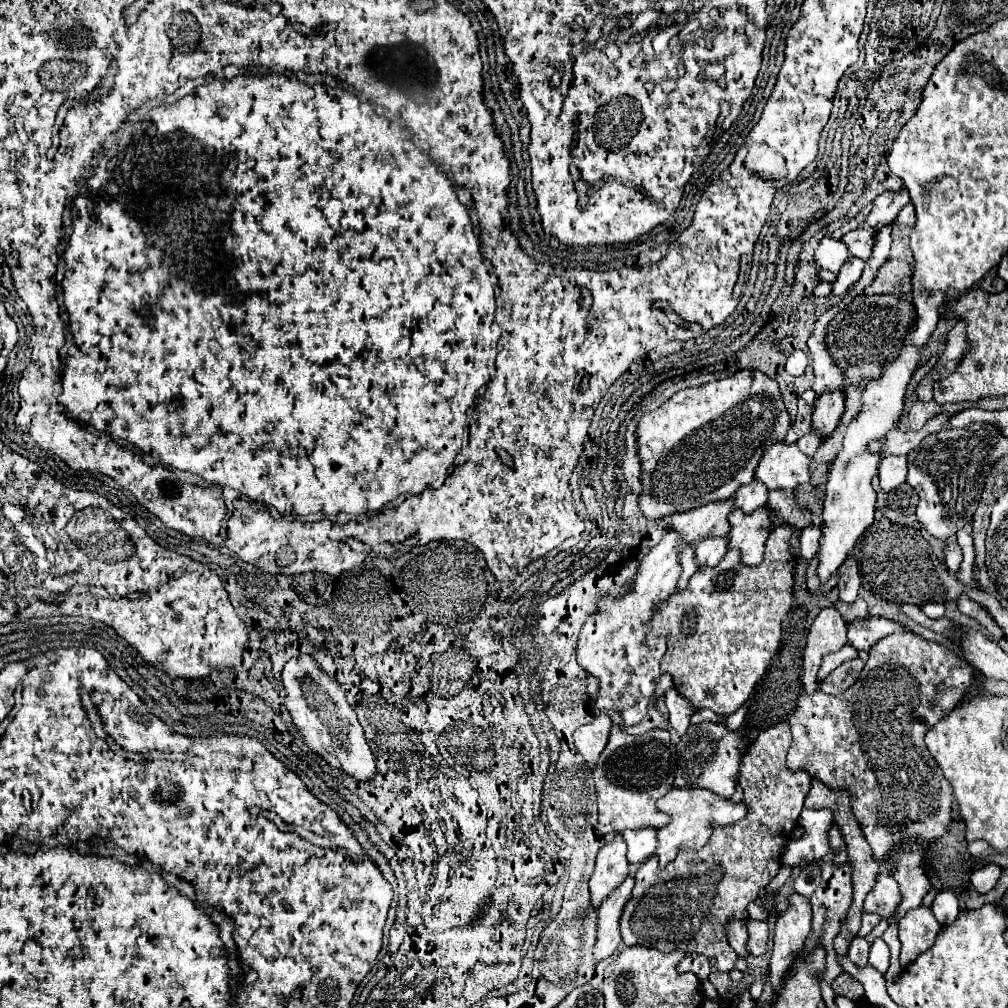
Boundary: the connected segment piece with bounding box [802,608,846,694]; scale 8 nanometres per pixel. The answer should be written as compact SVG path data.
M824 608L820 610L818 618L814 620L810 634L808 634L808 644L804 648L804 690L808 694L818 690L816 682L816 672L822 664L822 658L830 652L840 650L846 644L846 622L838 614L836 608Z

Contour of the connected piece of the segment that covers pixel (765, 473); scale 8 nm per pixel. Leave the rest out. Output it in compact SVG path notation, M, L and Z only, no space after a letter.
M772 444L772 448L764 448L764 454L756 466L756 472L754 472L754 478L764 482L766 488L782 488L782 490L792 490L796 488L796 484L806 484L810 480L810 472L808 472L808 466L810 466L810 458L804 456L796 444Z

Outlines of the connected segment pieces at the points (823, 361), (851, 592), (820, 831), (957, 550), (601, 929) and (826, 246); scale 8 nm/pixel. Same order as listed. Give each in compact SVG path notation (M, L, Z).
M826 346L820 348L808 348L808 360L814 368L814 386L812 390L816 392L816 398L822 396L824 392L832 392L832 390L846 390L848 384L844 382L844 378L840 376L840 368L836 368L828 356Z
M848 558L842 568L838 570L838 584L836 584L838 592L840 592L840 600L850 604L856 600L858 596L858 588L860 588L860 574L858 574L858 566L854 558Z
M804 808L798 820L804 828L800 840L790 840L784 850L780 864L786 868L796 868L800 864L812 864L828 854L828 828L832 826L832 812L828 810L808 810Z
M950 542L942 550L944 550L944 564L946 564L946 568L950 572L958 572L958 568L960 568L958 564L962 562L962 548L956 542Z
M628 876L598 908L598 930L596 930L596 944L594 944L594 962L610 958L622 944L620 940L620 912L622 906L628 902L628 896L634 888L634 878Z
M824 236L814 252L814 262L816 266L820 266L822 270L830 270L830 272L838 272L840 264L844 264L844 260L848 258L848 248L844 248L844 244L840 244L840 240L832 240L828 236Z

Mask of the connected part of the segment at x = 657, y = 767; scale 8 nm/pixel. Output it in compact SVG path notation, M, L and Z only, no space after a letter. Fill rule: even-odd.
M620 726L610 730L608 744L592 770L596 784L596 800L598 800L598 830L602 834L608 832L624 832L624 830L640 830L640 828L664 828L668 824L668 816L656 812L656 800L664 796L672 788L672 772L676 772L676 750L670 742L670 732L656 728L642 736L630 736Z

